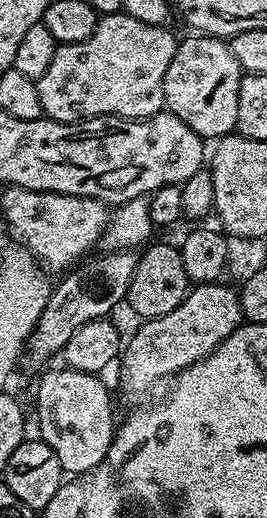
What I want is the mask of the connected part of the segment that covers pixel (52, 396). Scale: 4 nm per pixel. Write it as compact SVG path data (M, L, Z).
M61 369L48 371L38 382L38 430L41 441L56 452L63 471L73 476L96 468L104 460L114 439L116 418L114 422L114 406L99 375Z

